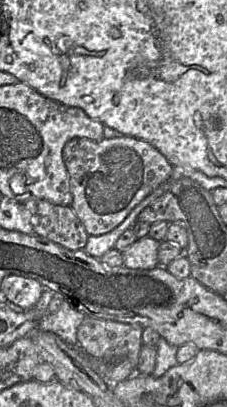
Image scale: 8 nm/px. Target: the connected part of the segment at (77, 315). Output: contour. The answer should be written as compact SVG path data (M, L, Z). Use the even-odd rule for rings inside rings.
M65 300L57 312L40 319L36 330L54 333L68 345L78 346L77 330L86 318L85 313Z

